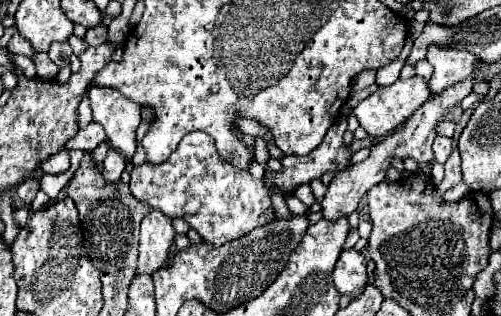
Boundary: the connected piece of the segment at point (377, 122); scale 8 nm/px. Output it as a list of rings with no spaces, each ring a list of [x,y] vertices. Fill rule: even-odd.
[[[413,76],[413,78],[399,78],[397,82],[393,82],[391,86],[379,86],[371,96],[367,96],[357,108],[351,110],[351,114],[357,116],[361,128],[373,136],[373,138],[383,138],[387,136],[391,130],[395,130],[403,120],[407,120],[407,116],[411,116],[411,112],[415,112],[415,108],[419,108],[419,104],[423,104],[423,100],[427,100],[431,96],[425,78],[421,76]]]

